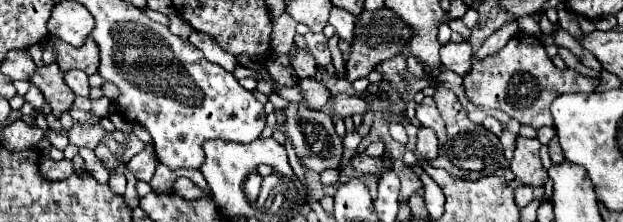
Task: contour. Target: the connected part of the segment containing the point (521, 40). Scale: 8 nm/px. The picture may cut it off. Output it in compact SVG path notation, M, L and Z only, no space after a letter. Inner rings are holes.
M518 33L506 43L504 49L484 59L472 59L472 69L464 75L464 89L470 103L486 109L500 109L522 125L530 125L538 131L542 127L554 127L550 113L552 101L564 93L590 93L592 77L580 75L572 69L560 71L550 61L538 37Z

